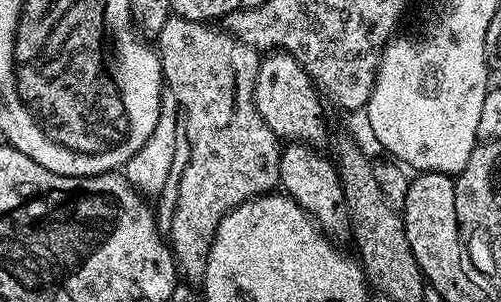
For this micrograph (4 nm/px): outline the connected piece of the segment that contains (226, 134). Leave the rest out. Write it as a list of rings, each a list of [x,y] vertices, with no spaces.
[[[171,16],[155,36],[155,49],[161,56],[163,82],[187,116],[187,140],[191,144],[191,160],[187,160],[187,168],[183,168],[183,176],[179,180],[179,200],[175,200],[175,216],[167,228],[167,240],[184,281],[186,278],[197,283],[204,279],[209,249],[221,218],[239,204],[276,191],[281,180],[279,160],[283,146],[271,128],[267,128],[263,116],[259,116],[253,95],[262,55],[234,38],[228,30],[216,30],[215,27],[208,22],[192,22]]]

